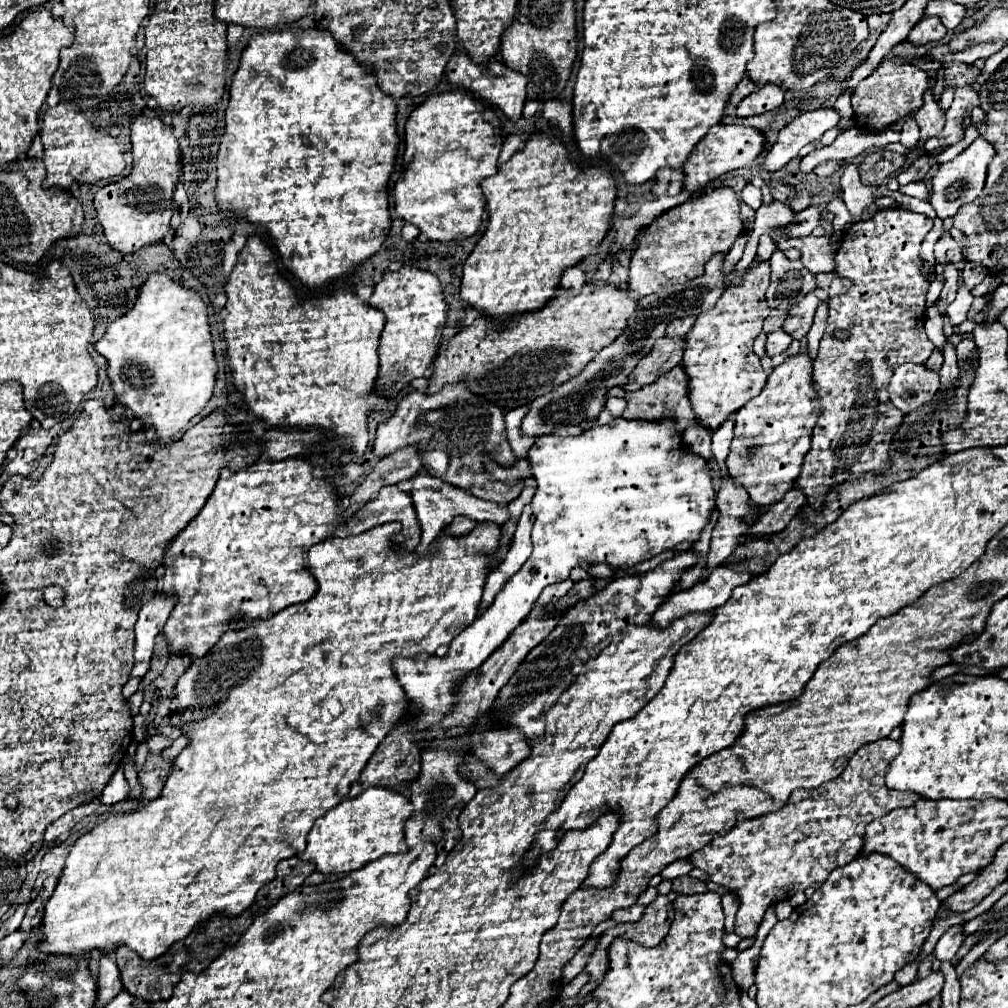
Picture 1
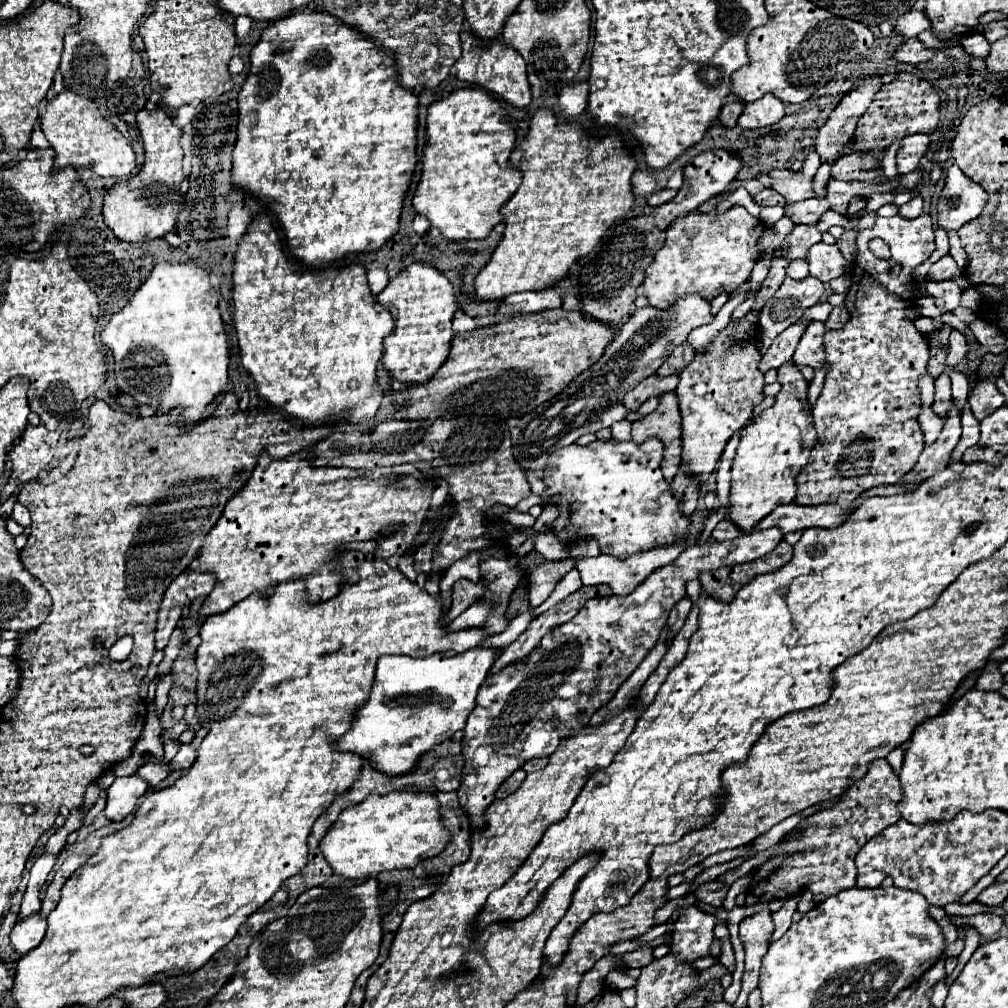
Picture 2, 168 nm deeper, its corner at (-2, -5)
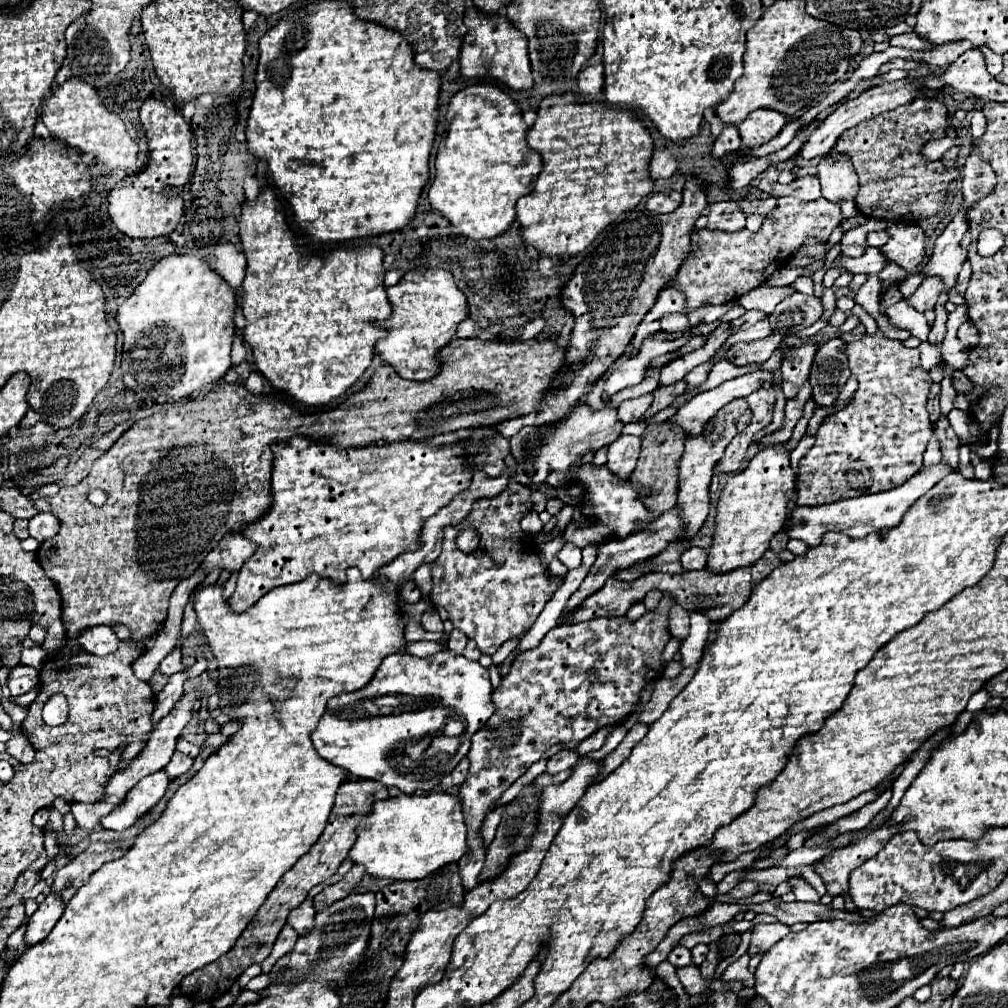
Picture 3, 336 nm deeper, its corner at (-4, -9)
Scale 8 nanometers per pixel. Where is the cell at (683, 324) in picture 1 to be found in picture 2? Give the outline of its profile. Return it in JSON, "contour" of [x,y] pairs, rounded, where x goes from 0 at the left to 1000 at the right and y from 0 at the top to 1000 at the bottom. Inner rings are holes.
{"contour":[[[680,339],[668,347],[668,351],[660,357],[660,361],[650,371],[656,375],[666,373],[666,371],[676,371],[682,365],[682,361],[686,359],[686,355],[689,355],[689,351],[688,351],[686,343]]]}

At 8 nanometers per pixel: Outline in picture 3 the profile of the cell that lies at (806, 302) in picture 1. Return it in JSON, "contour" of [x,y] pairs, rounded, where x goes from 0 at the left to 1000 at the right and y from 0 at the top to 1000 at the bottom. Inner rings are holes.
{"contour":[[[822,335],[811,345],[803,375],[807,383],[807,397],[811,399],[811,403],[826,401],[844,373],[836,343],[838,339],[834,335]]]}

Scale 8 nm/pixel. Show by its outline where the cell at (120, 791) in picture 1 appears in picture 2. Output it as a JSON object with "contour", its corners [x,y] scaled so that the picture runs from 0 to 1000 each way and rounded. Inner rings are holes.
{"contour":[[[126,770],[126,772],[114,772],[114,776],[106,784],[106,800],[102,808],[110,815],[120,815],[126,812],[134,800],[136,794],[148,784],[146,774],[138,770]]]}

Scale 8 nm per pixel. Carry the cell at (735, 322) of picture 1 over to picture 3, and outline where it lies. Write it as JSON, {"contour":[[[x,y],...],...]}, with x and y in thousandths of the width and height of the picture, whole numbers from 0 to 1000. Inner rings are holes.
{"contour":[[[729,395],[725,397],[719,405],[715,405],[703,419],[701,419],[701,429],[695,431],[684,431],[680,437],[680,448],[674,458],[674,502],[676,502],[676,514],[680,514],[680,530],[678,534],[688,534],[695,520],[699,518],[703,510],[703,480],[709,468],[711,458],[717,454],[719,444],[731,433],[741,425],[745,419],[745,407],[739,399],[739,395]]]}

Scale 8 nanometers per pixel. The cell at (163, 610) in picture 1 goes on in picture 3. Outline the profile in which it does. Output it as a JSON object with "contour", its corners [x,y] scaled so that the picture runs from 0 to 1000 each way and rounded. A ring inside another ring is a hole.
{"contour":[[[227,528],[223,534],[217,538],[215,546],[211,546],[201,558],[199,563],[203,567],[209,567],[213,563],[225,565],[225,567],[235,567],[241,558],[251,550],[253,542],[245,538],[245,534],[239,534],[237,528]]]}

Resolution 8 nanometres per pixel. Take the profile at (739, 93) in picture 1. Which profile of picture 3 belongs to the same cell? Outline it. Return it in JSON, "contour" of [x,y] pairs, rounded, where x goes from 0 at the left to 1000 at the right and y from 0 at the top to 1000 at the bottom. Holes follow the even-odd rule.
{"contour":[[[719,123],[713,137],[709,139],[709,145],[707,145],[707,157],[713,157],[713,155],[719,155],[721,151],[727,151],[727,149],[733,149],[735,147],[735,137],[733,137],[733,129],[729,123]]]}

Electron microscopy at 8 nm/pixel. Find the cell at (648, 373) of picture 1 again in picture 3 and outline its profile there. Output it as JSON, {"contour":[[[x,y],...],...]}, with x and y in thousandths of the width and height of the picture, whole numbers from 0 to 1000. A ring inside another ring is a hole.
{"contour":[[[640,391],[640,393],[616,399],[616,403],[614,403],[614,415],[616,415],[616,419],[622,421],[622,419],[636,417],[636,413],[642,409],[642,405],[646,403],[646,399],[648,399],[646,391]]]}

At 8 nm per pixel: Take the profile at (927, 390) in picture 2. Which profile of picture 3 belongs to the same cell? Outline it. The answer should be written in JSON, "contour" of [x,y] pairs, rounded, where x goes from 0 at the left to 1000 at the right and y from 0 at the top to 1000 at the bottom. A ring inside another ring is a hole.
{"contour":[[[926,425],[926,433],[920,440],[920,446],[918,446],[918,454],[916,454],[916,462],[924,462],[926,458],[932,458],[934,456],[934,442],[932,442],[932,437],[928,433],[928,425]]]}

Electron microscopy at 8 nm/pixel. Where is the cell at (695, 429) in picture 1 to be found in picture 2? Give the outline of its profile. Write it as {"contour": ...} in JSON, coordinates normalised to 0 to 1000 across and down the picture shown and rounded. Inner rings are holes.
{"contour":[[[674,468],[666,478],[666,490],[670,490],[674,498],[678,498],[678,510],[686,512],[689,508],[691,494],[693,494],[693,480],[689,474]]]}

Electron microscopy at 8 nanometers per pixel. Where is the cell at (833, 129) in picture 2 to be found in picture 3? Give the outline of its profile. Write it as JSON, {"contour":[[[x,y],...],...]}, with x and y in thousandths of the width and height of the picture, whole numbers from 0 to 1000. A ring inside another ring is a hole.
{"contour":[[[818,153],[811,163],[811,177],[814,179],[816,196],[836,202],[850,192],[850,173],[838,153]]]}

